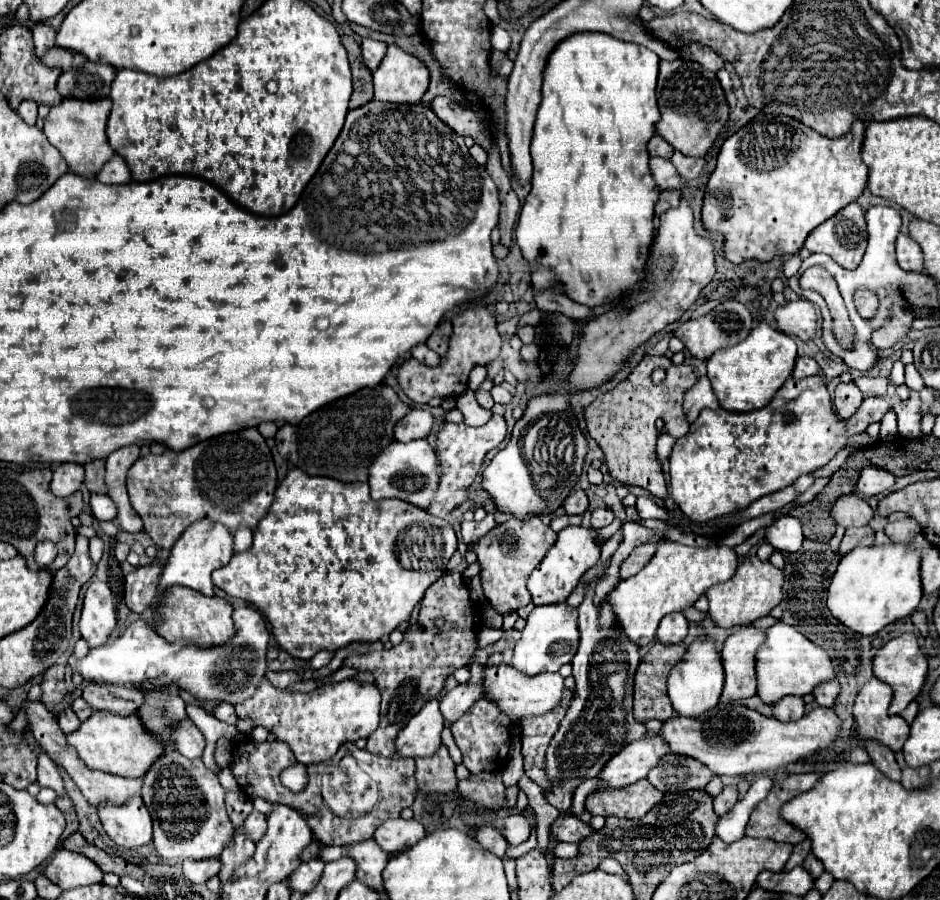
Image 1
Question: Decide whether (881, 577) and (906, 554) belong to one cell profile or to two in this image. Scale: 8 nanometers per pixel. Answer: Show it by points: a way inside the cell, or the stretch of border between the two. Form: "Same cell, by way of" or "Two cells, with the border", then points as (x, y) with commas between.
Same cell, by way of (897, 564)

